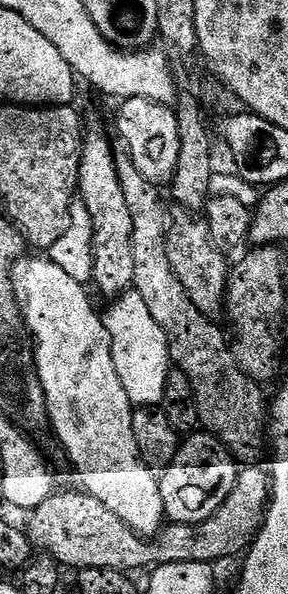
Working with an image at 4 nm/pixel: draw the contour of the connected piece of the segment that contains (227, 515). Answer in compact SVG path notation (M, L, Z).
M246 465L239 470L232 493L228 493L224 505L220 505L220 509L216 509L216 513L212 513L212 517L208 517L208 521L170 523L163 526L157 537L138 535L125 521L116 517L116 513L112 513L112 509L108 509L108 505L104 505L104 501L96 501L96 497L92 497L85 489L77 490L55 490L54 494L48 497L48 501L44 501L44 505L40 505L35 511L29 512L30 527L28 526L28 534L30 542L39 552L50 556L55 563L63 568L74 567L73 569L78 571L84 569L116 569L117 571L135 573L134 571L140 570L141 567L150 569L163 563L218 565L221 559L230 559L233 555L238 554L238 556L241 556L250 550L250 546L254 544L254 538L260 533L262 523L266 520L266 510L270 508L270 472L262 465Z

